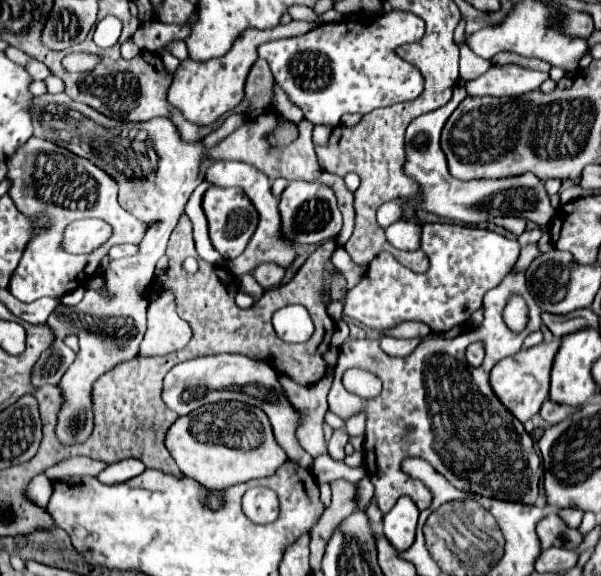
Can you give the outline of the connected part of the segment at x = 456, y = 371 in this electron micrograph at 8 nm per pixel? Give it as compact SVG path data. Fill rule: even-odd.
M510 270L506 278L502 280L500 286L488 290L484 296L484 322L478 330L464 330L460 336L454 340L426 340L416 346L416 350L406 356L406 358L394 358L388 356L386 352L380 350L378 340L348 340L340 346L340 356L338 364L334 368L334 382L332 390L328 394L328 404L334 414L338 414L342 420L350 418L358 410L366 410L368 422L366 422L366 440L364 440L364 466L368 470L368 476L374 484L374 500L380 508L382 514L386 514L400 496L410 496L414 504L420 508L420 480L408 476L402 472L400 464L406 458L424 458L428 460L452 486L458 490L466 490L478 496L488 496L488 498L500 498L500 500L512 500L512 502L522 502L522 504L534 504L538 498L538 480L540 480L540 458L534 450L534 442L530 434L524 430L522 422L516 420L504 406L500 406L500 400L496 400L490 384L488 384L488 374L490 370L508 356L514 356L522 348L522 340L530 334L540 330L542 320L540 320L540 306L536 306L534 298L530 296L524 280L524 272L520 270ZM510 294L520 294L528 302L528 326L522 332L512 332L504 320L502 320L502 310L506 306L506 300ZM472 342L484 342L486 346L486 358L482 366L472 368L466 362L466 348ZM358 366L368 372L374 372L380 376L384 382L382 394L374 400L362 400L356 394L350 394L342 386L342 374L344 370Z

